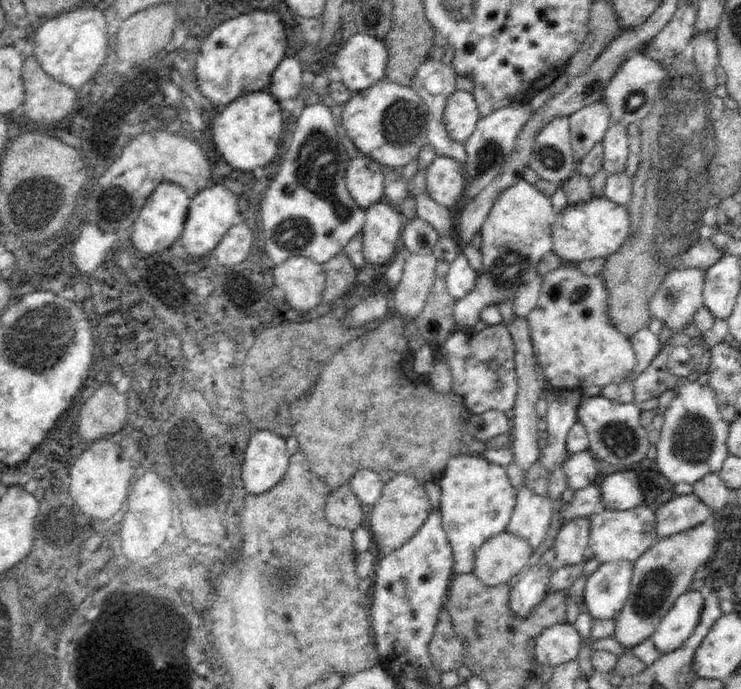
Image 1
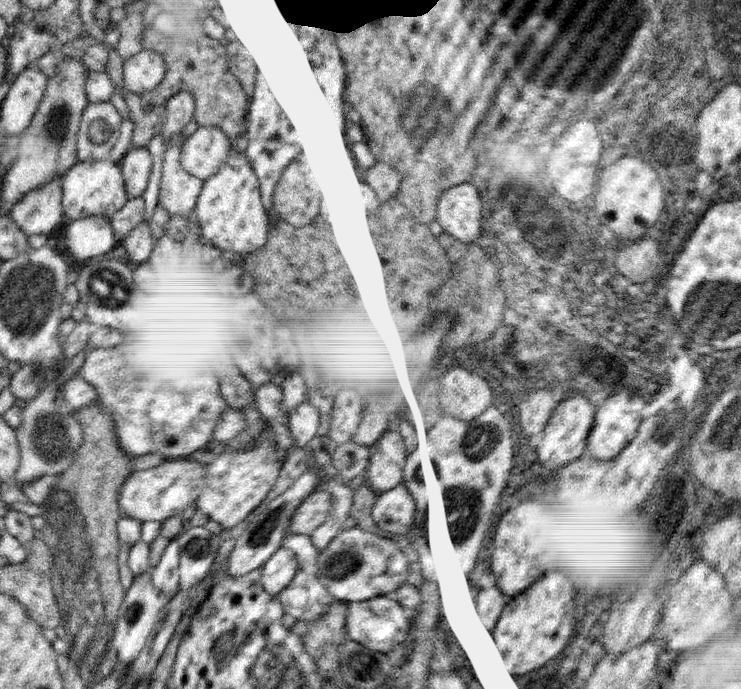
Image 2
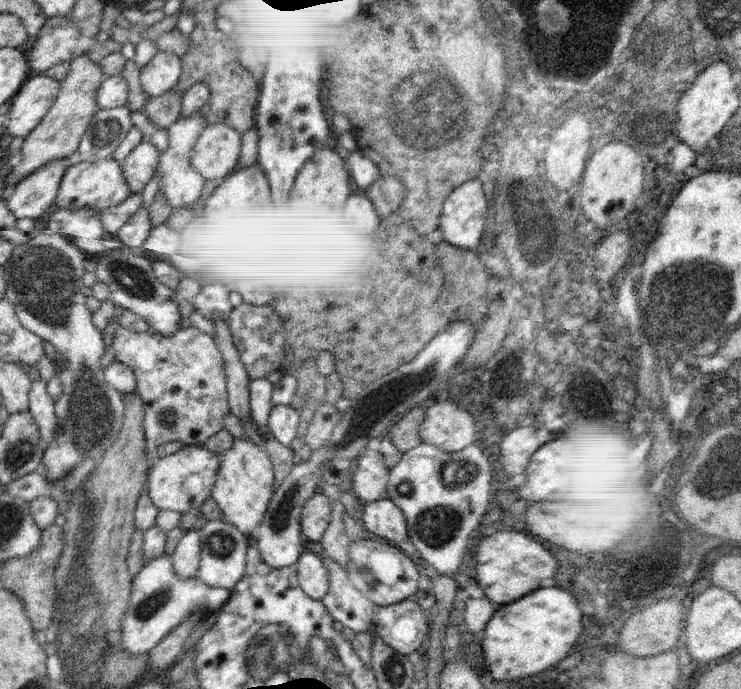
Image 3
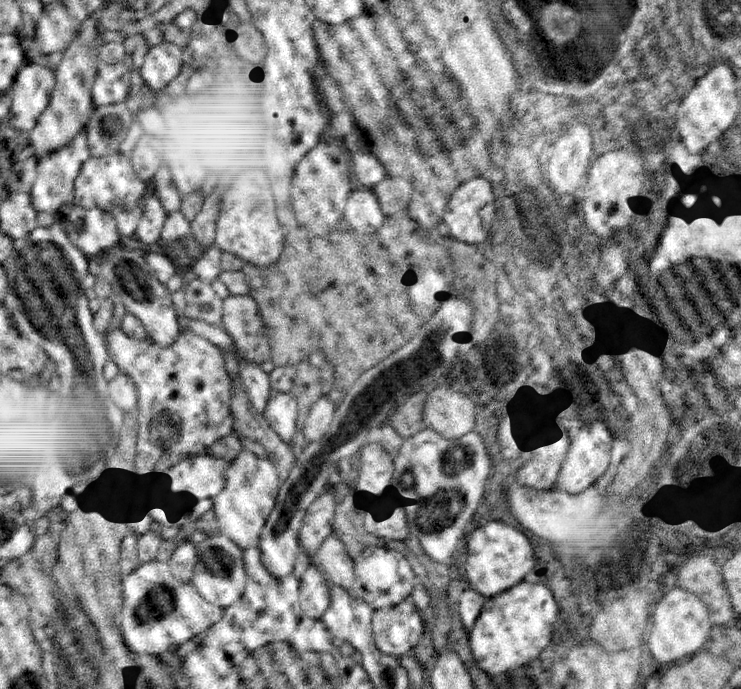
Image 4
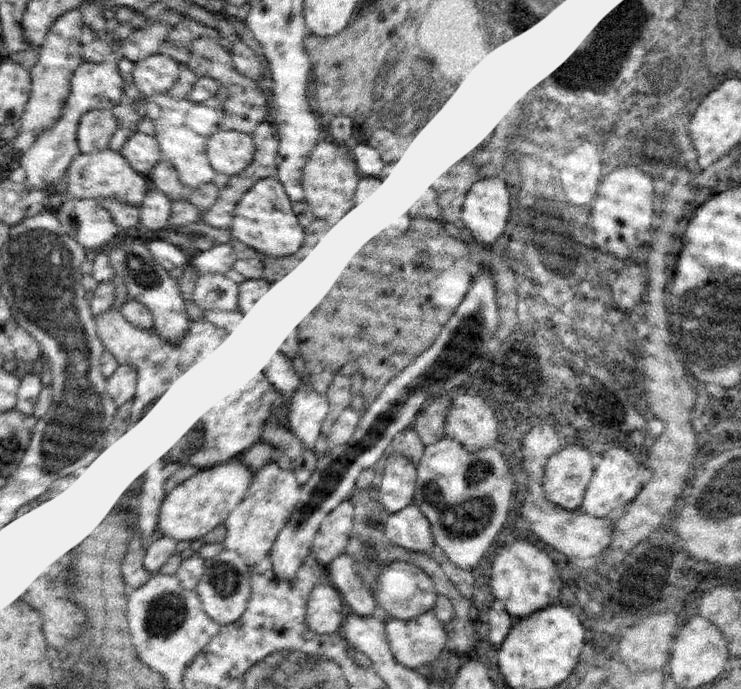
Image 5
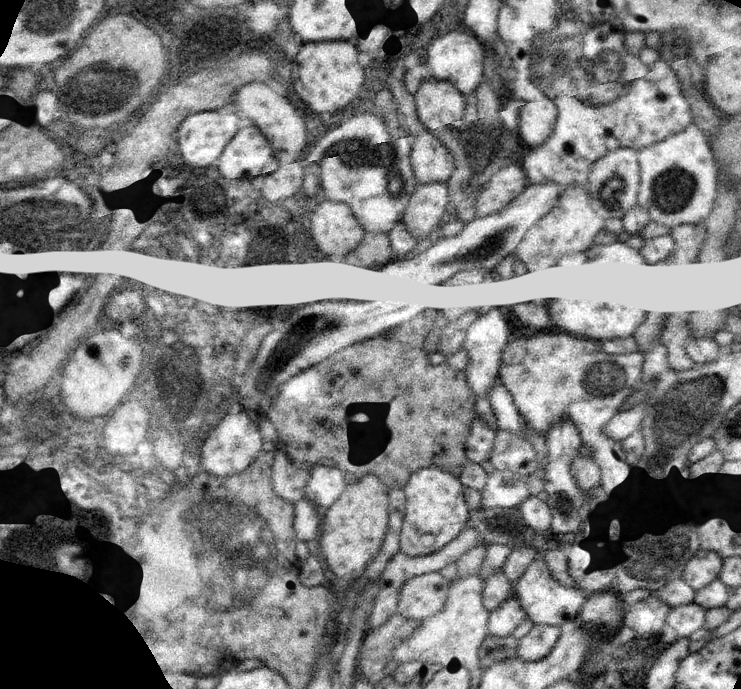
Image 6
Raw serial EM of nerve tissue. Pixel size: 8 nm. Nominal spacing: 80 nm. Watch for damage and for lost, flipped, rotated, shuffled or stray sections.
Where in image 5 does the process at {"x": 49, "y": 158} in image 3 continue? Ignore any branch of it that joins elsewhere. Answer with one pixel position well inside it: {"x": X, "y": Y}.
{"x": 61, "y": 54}

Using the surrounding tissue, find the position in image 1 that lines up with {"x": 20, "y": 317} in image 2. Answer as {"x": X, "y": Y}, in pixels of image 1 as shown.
{"x": 699, "y": 419}

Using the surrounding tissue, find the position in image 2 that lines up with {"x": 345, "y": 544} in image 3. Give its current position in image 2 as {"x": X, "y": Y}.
{"x": 332, "y": 539}

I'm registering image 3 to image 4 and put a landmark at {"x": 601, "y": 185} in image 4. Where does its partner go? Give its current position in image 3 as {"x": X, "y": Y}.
{"x": 598, "y": 182}

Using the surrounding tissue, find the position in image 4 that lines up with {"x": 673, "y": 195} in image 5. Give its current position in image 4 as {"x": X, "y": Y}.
{"x": 659, "y": 180}

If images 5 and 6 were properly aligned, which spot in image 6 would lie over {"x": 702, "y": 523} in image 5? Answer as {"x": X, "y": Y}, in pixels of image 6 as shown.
{"x": 139, "y": 71}

